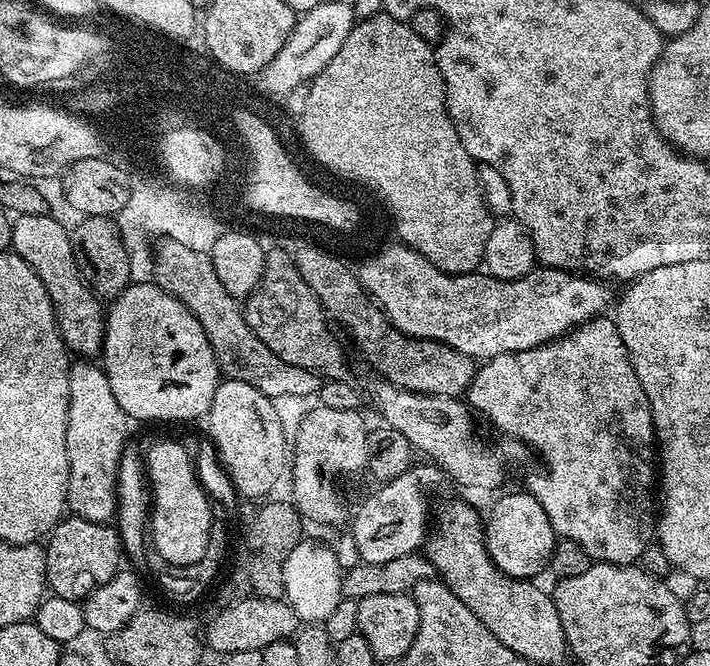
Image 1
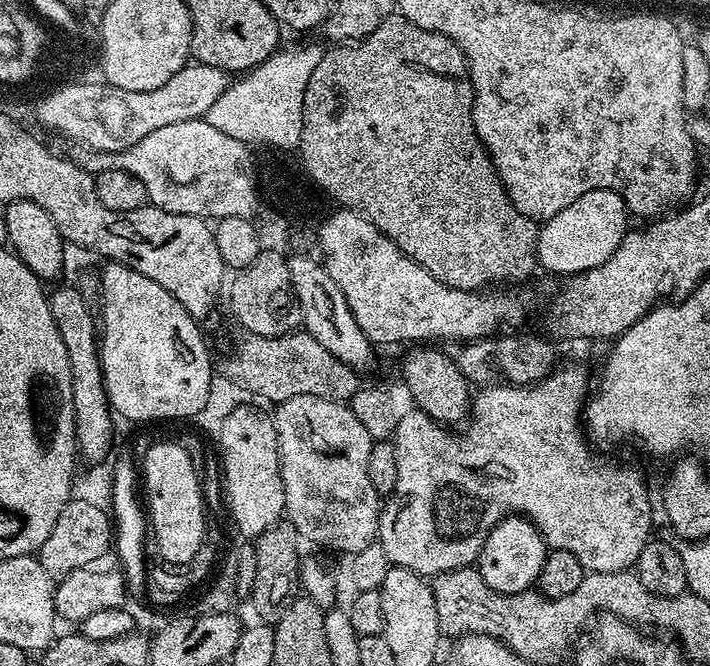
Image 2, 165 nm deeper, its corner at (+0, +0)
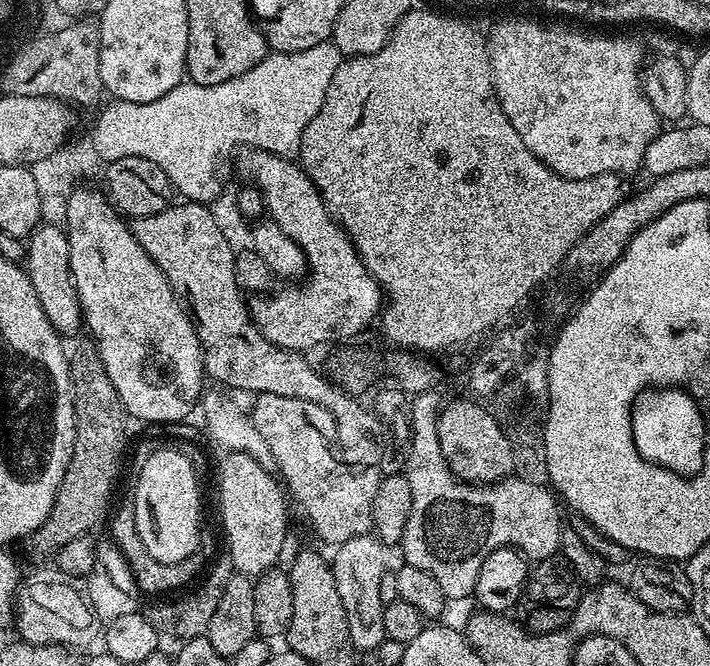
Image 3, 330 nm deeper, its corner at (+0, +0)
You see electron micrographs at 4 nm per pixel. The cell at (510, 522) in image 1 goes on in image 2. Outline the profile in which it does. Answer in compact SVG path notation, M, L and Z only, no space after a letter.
M509 514L496 523L494 530L490 530L480 551L478 567L490 590L498 590L502 594L527 592L539 581L549 551L544 536L527 516Z

